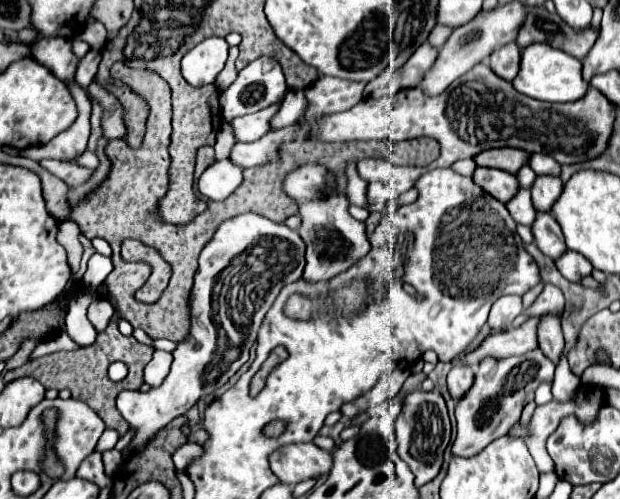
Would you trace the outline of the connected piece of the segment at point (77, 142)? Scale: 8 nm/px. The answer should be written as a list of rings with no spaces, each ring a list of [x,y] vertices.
[[[72,85],[70,87],[72,97],[78,105],[78,119],[74,121],[74,125],[70,129],[66,129],[64,133],[60,133],[58,137],[54,137],[50,143],[42,145],[42,147],[30,147],[24,151],[24,157],[34,159],[34,161],[42,161],[42,159],[60,159],[60,161],[70,161],[70,159],[78,159],[88,145],[88,135],[90,135],[90,101],[88,95],[84,93],[82,87]]]

